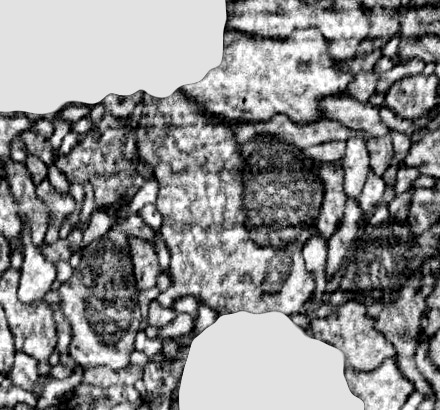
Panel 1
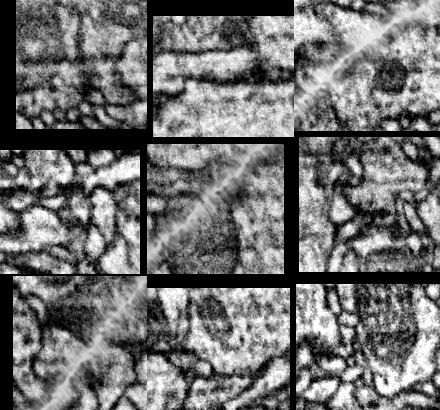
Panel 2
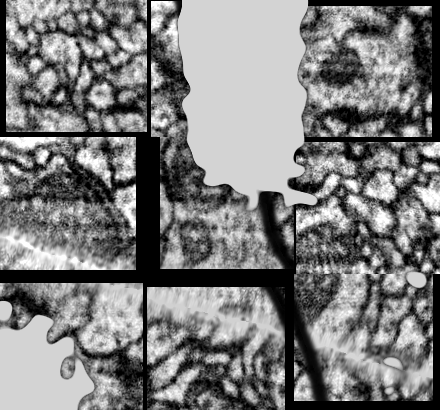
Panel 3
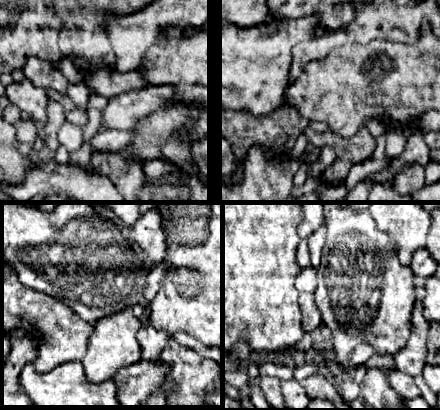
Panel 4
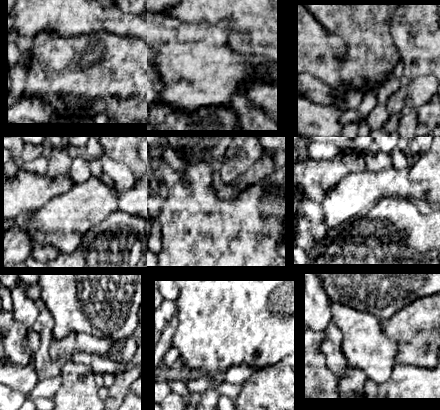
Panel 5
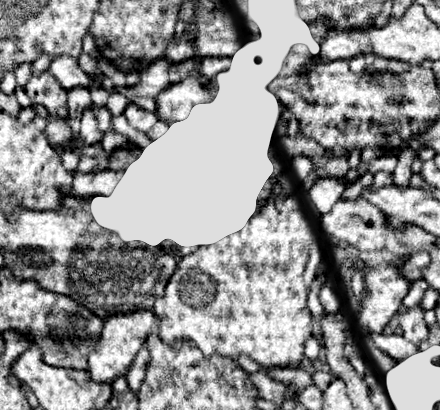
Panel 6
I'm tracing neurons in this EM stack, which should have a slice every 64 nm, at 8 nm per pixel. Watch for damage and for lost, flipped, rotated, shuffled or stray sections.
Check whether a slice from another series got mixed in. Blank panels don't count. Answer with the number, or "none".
none

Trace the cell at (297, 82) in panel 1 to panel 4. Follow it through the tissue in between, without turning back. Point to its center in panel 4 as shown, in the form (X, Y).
(237, 67)

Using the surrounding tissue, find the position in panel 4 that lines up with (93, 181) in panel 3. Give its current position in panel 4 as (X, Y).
(109, 223)

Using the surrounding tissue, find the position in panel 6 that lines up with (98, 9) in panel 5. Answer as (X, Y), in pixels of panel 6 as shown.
(368, 30)

